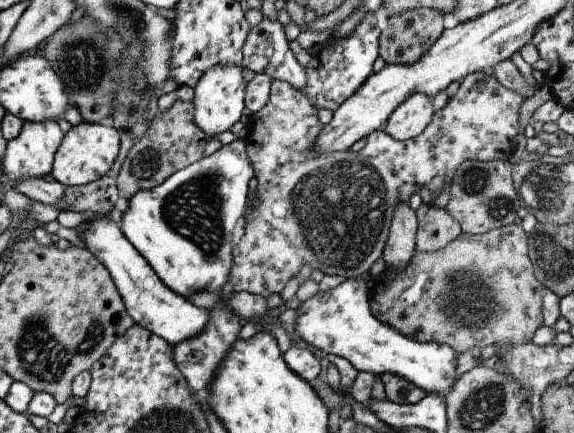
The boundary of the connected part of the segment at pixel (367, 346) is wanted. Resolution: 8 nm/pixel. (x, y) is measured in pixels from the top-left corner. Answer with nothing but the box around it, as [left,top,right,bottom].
[295,278,457,401]

